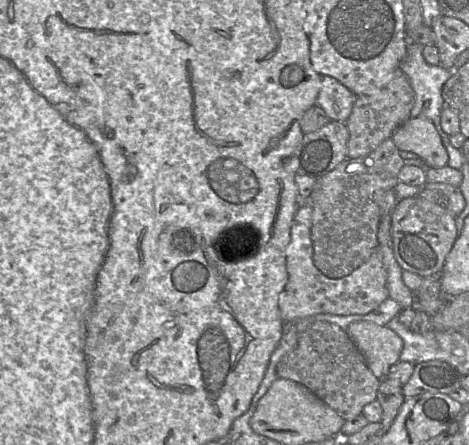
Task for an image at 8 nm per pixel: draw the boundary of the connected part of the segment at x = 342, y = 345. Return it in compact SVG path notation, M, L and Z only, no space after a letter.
M315 321L306 332L299 336L295 348L278 362L276 373L280 378L293 380L308 388L345 421L360 415L365 405L377 399L381 381L368 368L364 356L348 333L338 325L326 321Z

